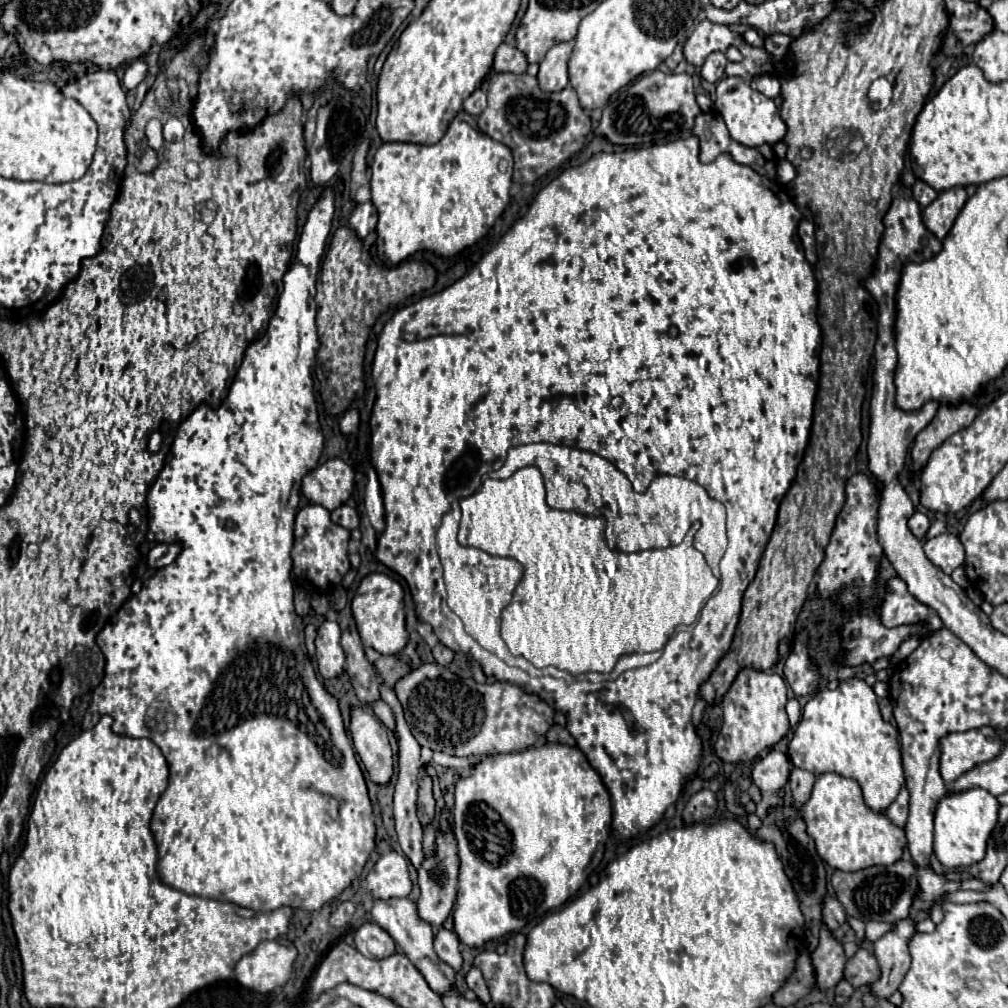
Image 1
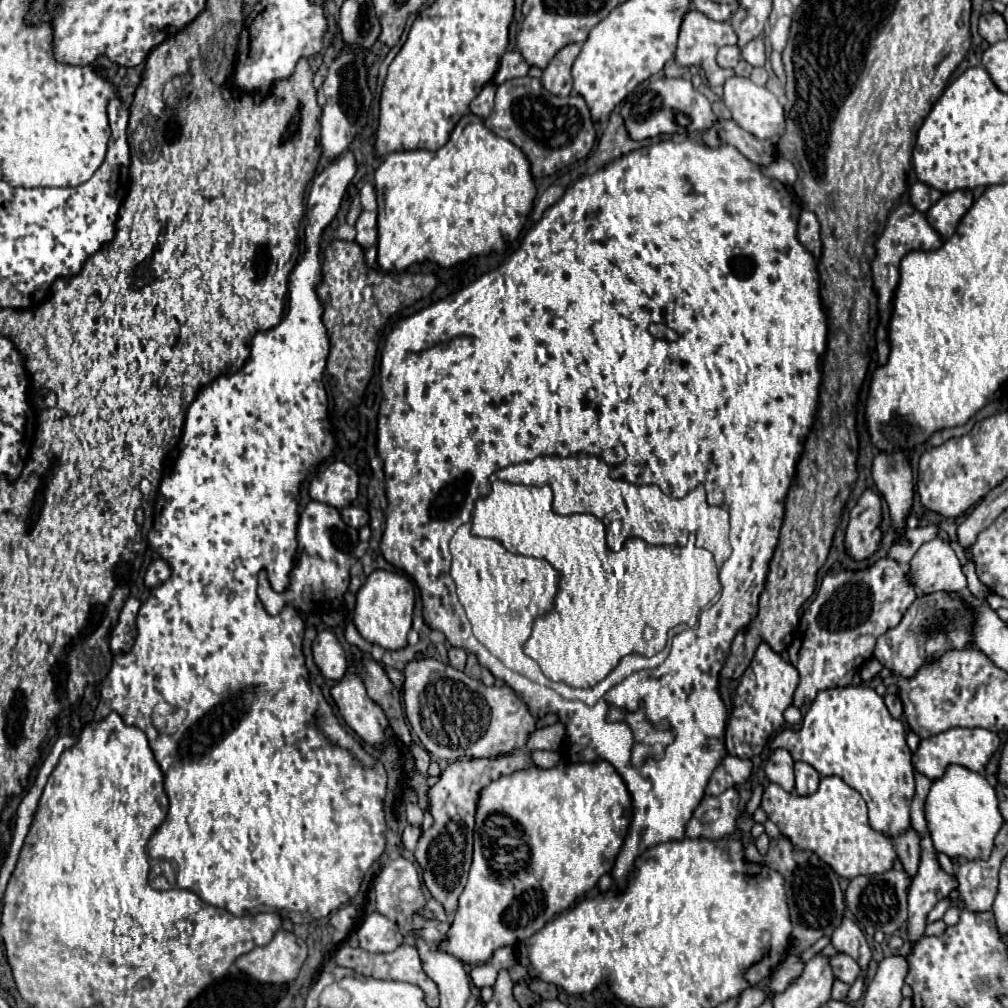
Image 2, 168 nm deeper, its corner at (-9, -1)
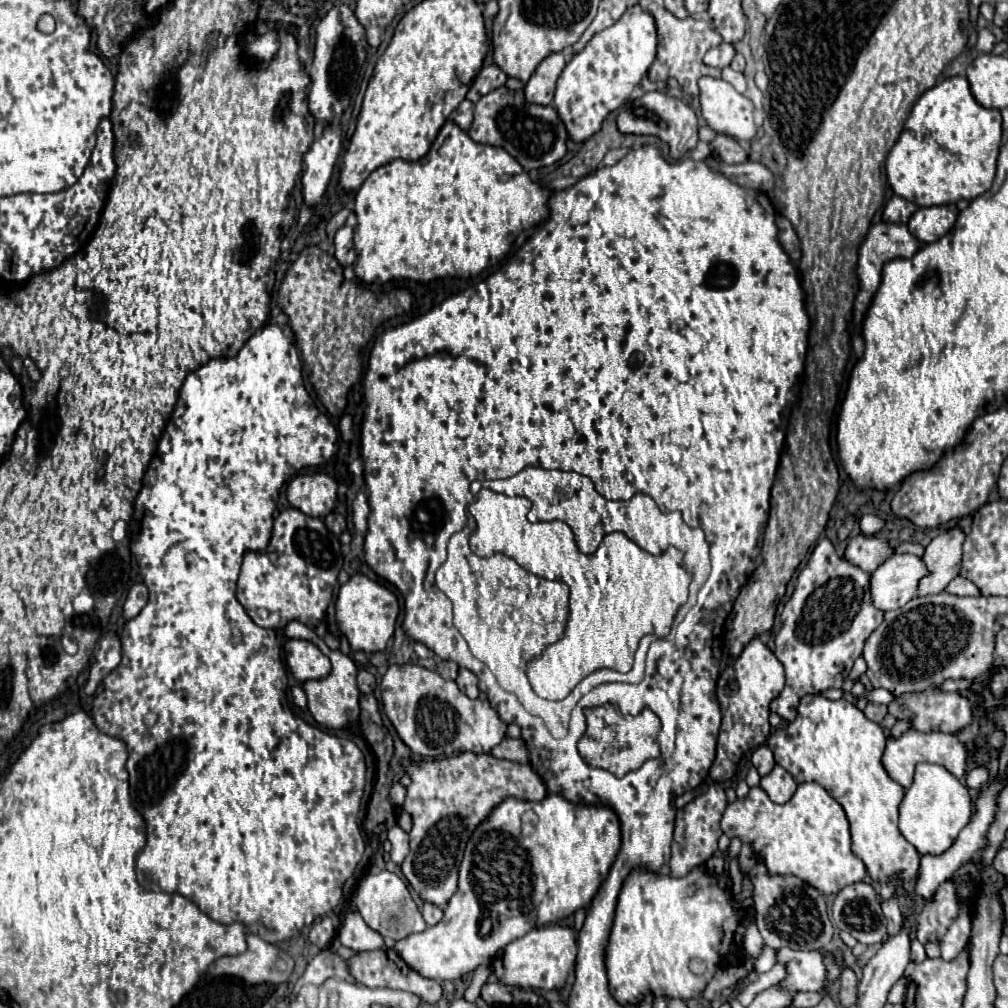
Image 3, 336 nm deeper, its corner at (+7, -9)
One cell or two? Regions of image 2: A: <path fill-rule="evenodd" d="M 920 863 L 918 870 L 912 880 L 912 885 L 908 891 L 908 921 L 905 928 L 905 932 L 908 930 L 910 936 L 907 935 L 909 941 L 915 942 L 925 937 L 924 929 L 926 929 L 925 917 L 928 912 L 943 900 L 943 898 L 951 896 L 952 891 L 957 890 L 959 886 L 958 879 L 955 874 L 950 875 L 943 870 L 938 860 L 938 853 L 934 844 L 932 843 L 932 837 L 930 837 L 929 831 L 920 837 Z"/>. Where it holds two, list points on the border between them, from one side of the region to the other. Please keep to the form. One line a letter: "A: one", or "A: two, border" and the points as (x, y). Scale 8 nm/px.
A: one

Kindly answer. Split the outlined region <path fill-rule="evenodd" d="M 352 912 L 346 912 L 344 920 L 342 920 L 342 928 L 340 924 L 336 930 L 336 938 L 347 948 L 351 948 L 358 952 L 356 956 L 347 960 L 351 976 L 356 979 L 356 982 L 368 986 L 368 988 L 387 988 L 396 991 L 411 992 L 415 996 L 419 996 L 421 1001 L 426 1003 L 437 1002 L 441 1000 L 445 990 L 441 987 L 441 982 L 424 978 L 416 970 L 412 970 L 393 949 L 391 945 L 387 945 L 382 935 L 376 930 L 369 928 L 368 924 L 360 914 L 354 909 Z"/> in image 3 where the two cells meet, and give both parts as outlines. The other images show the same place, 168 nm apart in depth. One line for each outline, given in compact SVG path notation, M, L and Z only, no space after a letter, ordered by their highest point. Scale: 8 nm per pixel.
M350 910L352 912L346 912L346 916L342 920L342 928L340 928L339 924L336 930L336 938L339 939L343 946L358 953L378 950L378 948L387 946L382 935L369 928L357 911Z
M387 945L378 950L360 952L353 958L347 960L351 976L356 982L368 986L368 988L387 988L396 991L411 992L415 996L419 996L421 1001L426 1003L437 1002L441 1000L445 990L441 987L441 982L424 978L416 970L412 970L393 949L391 945Z

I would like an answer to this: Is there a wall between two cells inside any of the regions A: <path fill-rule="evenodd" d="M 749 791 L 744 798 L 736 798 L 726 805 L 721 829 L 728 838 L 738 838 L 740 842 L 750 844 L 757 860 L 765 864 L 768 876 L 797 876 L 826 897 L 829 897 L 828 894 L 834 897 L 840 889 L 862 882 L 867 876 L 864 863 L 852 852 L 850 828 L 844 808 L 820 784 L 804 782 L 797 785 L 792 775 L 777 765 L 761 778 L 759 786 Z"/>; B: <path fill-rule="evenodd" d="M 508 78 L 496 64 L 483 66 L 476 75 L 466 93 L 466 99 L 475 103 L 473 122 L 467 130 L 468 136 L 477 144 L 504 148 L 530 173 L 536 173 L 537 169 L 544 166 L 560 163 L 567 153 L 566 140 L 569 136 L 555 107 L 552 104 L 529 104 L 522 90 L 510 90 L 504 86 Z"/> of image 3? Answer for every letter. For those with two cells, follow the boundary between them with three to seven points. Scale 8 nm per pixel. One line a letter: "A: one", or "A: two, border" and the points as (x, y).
A: two, border (759, 785), (776, 803), (785, 802), (797, 785)
B: two, border (503, 86), (500, 85), (492, 89), (475, 103)

